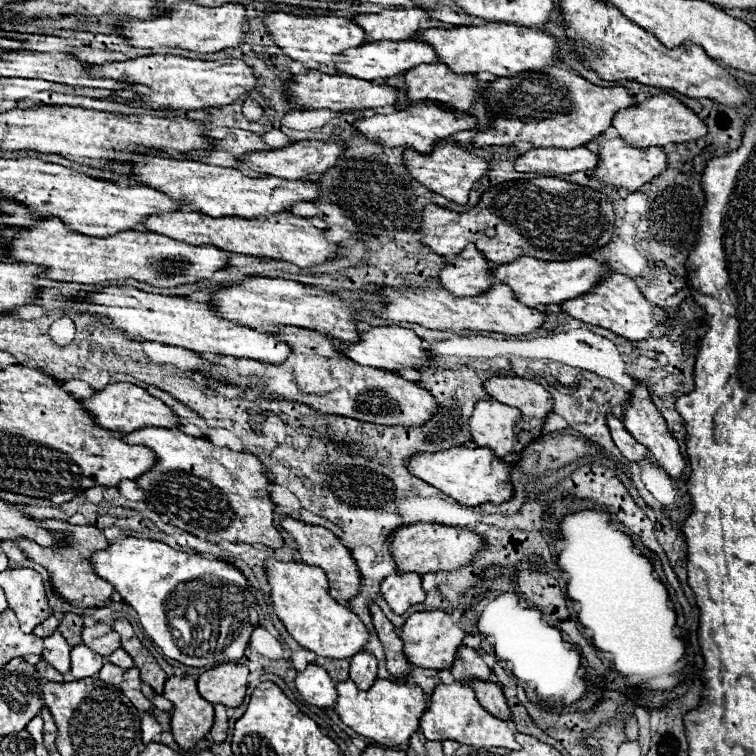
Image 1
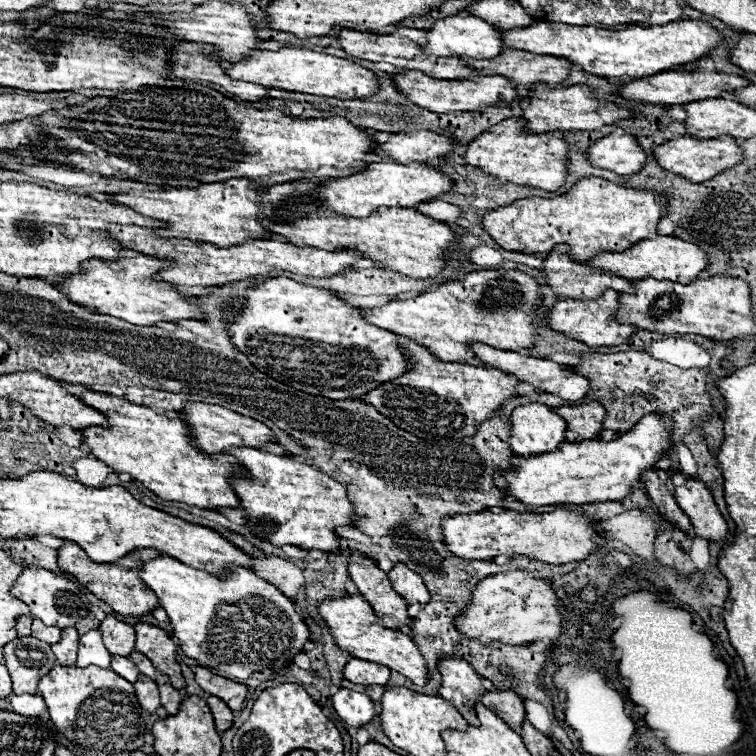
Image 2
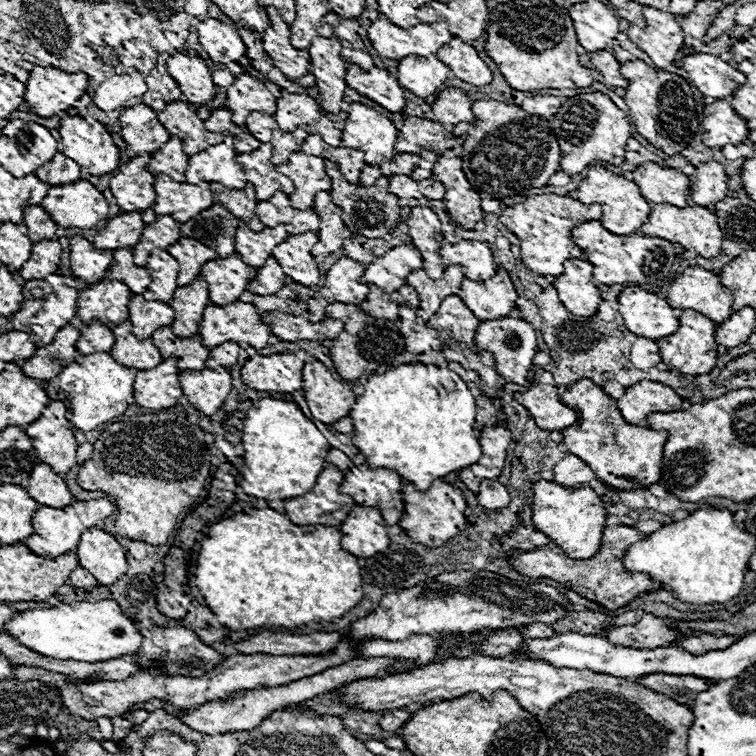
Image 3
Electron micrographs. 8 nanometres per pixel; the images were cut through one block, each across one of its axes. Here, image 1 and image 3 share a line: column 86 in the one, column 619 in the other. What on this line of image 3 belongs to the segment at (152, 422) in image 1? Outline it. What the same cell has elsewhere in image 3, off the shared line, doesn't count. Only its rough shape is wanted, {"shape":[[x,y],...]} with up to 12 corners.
{"shape":[[642,380],[616,400],[628,424],[652,412],[674,412],[682,398],[660,382]]}

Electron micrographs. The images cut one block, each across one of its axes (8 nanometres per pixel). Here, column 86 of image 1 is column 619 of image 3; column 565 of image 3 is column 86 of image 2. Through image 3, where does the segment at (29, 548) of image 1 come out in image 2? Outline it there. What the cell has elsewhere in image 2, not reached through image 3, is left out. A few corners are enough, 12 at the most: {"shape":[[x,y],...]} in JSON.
{"shape":[[78,544],[58,550],[58,566],[122,616],[160,606],[138,576],[152,548],[110,564]]}

